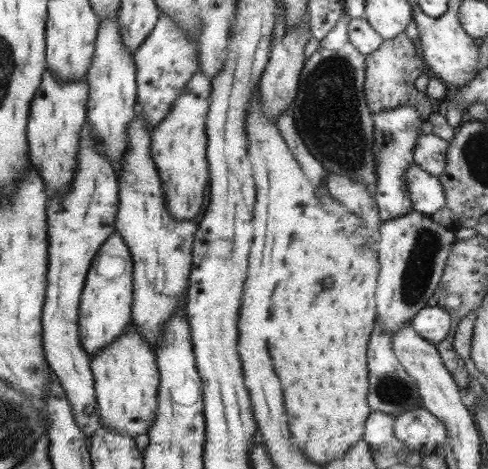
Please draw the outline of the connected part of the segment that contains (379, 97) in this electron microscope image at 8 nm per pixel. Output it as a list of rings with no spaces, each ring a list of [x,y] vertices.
[[[405,33],[384,41],[377,51],[366,56],[365,95],[366,104],[373,114],[391,111],[403,106],[417,108],[419,115],[427,121],[433,113],[431,98],[427,92],[419,92],[415,88],[415,80],[423,73],[429,72],[421,57],[417,42],[411,40]]]

